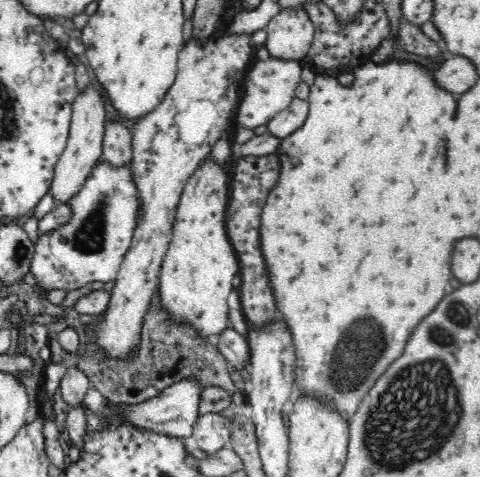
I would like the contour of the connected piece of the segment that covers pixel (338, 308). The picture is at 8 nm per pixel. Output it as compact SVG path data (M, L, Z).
M394 59L389 63L374 63L369 61L360 67L356 67L352 72L355 77L353 83L347 87L339 83L338 79L332 77L332 75L317 74L314 84L310 86L307 100L309 102L309 112L304 124L298 130L292 132L290 136L281 139L279 149L275 152L281 164L279 174L280 180L276 183L276 188L268 193L266 206L264 206L264 212L262 212L262 222L260 222L260 224L262 224L262 226L260 226L260 240L262 240L260 247L262 247L262 254L264 260L266 260L266 269L268 269L268 278L270 278L269 283L270 286L272 286L271 289L273 290L275 298L275 305L279 310L279 314L281 314L280 317L285 320L292 341L294 341L296 390L304 396L321 398L325 404L329 404L331 408L335 408L335 410L342 416L345 416L348 421L352 418L354 412L358 410L358 406L360 406L360 402L362 402L360 398L364 398L364 394L370 392L370 388L372 388L374 382L386 372L386 368L388 368L398 356L402 356L404 346L406 346L410 334L414 332L414 328L420 324L420 320L426 318L426 316L436 308L436 304L444 298L444 288L446 288L446 284L448 284L448 280L450 280L450 276L452 276L452 274L450 274L450 242L452 242L454 238L450 238L450 232L448 232L448 230L456 230L456 228L458 228L458 222L456 222L454 216L450 214L450 206L448 206L448 200L446 200L446 194L448 194L448 192L446 192L448 180L446 180L446 142L444 142L444 140L446 140L446 136L444 136L444 134L446 134L446 128L450 126L450 122L454 120L454 114L456 114L456 98L452 98L452 94L448 94L446 90L438 88L438 86L434 84L434 80L432 80L433 70L428 70L427 67L420 65L420 63L400 61L399 59L397 61Z

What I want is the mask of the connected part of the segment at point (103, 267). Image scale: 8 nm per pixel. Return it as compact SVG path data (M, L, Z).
M103 158L96 162L90 176L86 176L82 190L66 204L73 213L71 220L54 232L40 234L30 265L30 273L36 277L41 289L38 295L45 302L45 294L50 290L71 291L89 283L100 286L115 280L139 222L139 192L130 165L116 168Z

